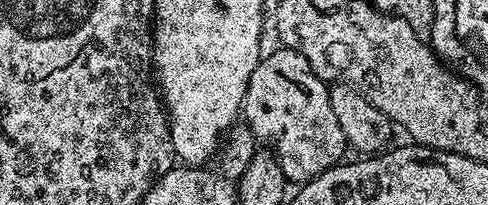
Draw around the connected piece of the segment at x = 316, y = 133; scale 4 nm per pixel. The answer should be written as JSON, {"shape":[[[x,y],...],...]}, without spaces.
{"shape":[[[275,48],[275,52],[267,51],[259,59],[256,70],[252,70],[252,78],[248,78],[248,90],[242,99],[241,115],[244,117],[245,127],[249,128],[255,141],[274,153],[287,181],[291,185],[301,186],[315,180],[335,164],[343,163],[345,156],[342,155],[348,152],[348,145],[344,130],[340,130],[340,122],[336,122],[336,113],[332,111],[327,81],[318,77],[312,66],[308,66],[308,58],[304,58],[304,54],[291,48]]]}

